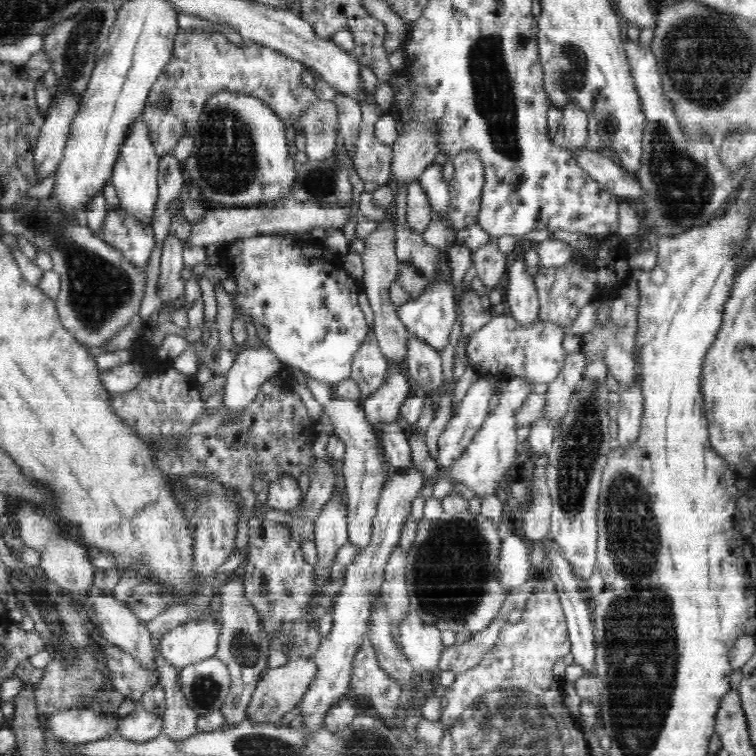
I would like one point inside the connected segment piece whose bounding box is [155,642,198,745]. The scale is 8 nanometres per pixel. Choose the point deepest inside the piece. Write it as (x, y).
(179, 721)

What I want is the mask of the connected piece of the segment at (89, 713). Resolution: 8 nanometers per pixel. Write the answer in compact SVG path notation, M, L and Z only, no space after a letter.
M92 707L52 712L48 718L48 728L67 744L84 745L118 736L120 718L117 715L99 715Z

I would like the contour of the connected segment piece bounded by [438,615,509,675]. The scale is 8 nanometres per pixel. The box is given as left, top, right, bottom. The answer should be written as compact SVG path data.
M508 615L496 617L484 630L475 633L467 642L444 647L438 661L438 672L452 670L460 674L476 666L498 640L499 631L508 623Z

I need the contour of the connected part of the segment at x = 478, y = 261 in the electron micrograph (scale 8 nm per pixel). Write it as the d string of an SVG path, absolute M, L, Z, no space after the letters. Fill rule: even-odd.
M496 239L472 250L472 266L476 268L478 277L488 291L492 291L499 282L502 282L502 276L504 276L506 268L508 268L508 264L506 264L507 256L498 248Z

